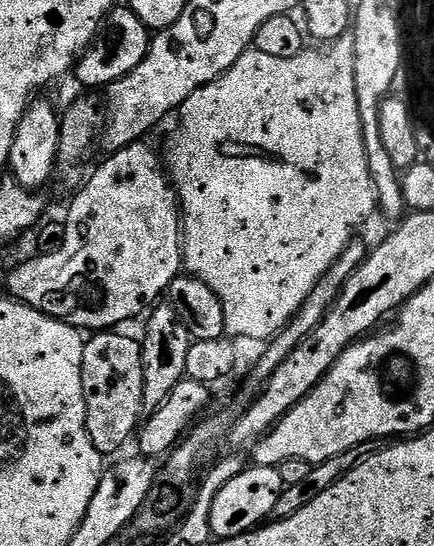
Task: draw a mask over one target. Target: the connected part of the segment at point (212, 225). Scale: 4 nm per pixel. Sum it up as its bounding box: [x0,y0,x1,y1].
[167,44,378,342]

